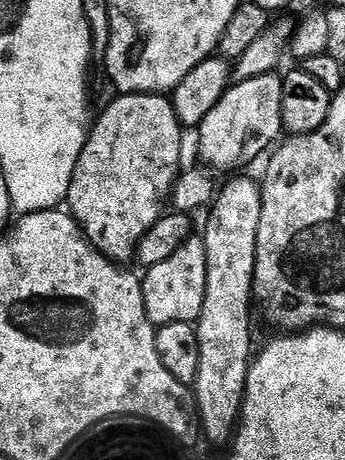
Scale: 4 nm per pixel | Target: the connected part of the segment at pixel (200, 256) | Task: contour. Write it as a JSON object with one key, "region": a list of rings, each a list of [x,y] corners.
{"region":[[[190,236],[186,242],[179,244],[167,260],[159,260],[159,264],[148,267],[141,278],[143,304],[147,308],[147,316],[153,321],[154,327],[160,328],[176,322],[196,323],[197,317],[203,312],[203,300],[207,296],[207,248],[204,237]]]}

